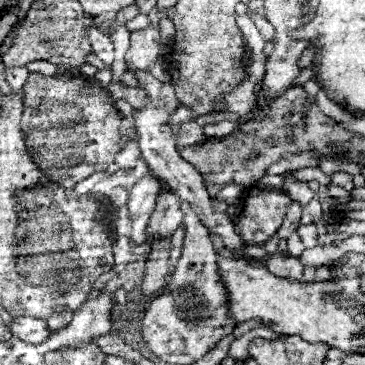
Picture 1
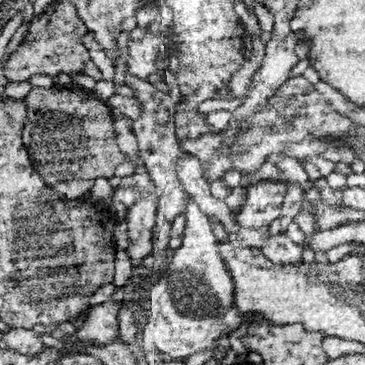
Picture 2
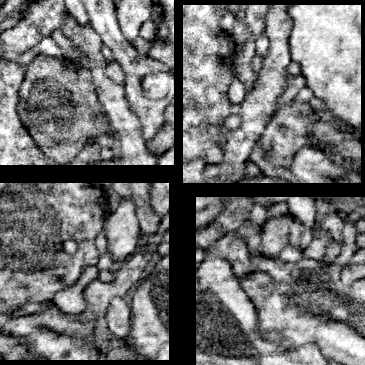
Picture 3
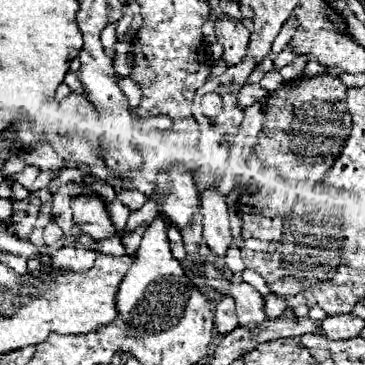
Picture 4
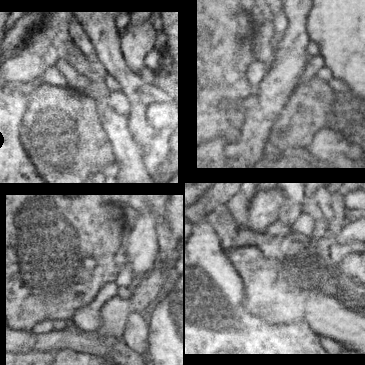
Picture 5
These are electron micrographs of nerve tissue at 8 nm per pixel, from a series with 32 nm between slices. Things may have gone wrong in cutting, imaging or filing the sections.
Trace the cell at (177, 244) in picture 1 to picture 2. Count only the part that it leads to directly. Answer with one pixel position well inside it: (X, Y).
(178, 224)

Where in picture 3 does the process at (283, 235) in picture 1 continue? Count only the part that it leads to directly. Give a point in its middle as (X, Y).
(302, 205)

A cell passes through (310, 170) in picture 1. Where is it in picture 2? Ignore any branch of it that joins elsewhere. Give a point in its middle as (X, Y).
(326, 168)

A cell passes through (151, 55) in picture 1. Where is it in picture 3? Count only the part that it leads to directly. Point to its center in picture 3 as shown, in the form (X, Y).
(135, 7)

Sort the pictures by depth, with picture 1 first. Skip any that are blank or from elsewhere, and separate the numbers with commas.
1, 2, 4, 5, 3

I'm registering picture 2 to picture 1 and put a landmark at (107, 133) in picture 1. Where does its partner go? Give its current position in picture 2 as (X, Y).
(108, 145)

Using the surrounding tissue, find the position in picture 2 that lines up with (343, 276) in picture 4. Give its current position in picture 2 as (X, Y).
(12, 290)

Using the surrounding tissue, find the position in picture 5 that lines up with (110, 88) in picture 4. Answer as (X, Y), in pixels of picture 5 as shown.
(278, 71)

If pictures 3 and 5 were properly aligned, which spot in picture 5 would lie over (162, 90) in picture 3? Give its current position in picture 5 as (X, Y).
(166, 119)

